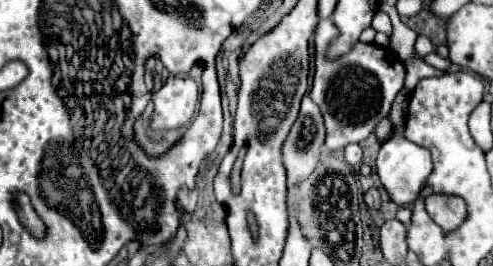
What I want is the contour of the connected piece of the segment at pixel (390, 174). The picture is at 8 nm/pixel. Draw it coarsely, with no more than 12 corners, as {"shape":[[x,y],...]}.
{"shape":[[400,137],[376,159],[384,189],[398,207],[416,201],[432,171],[430,151]]}

